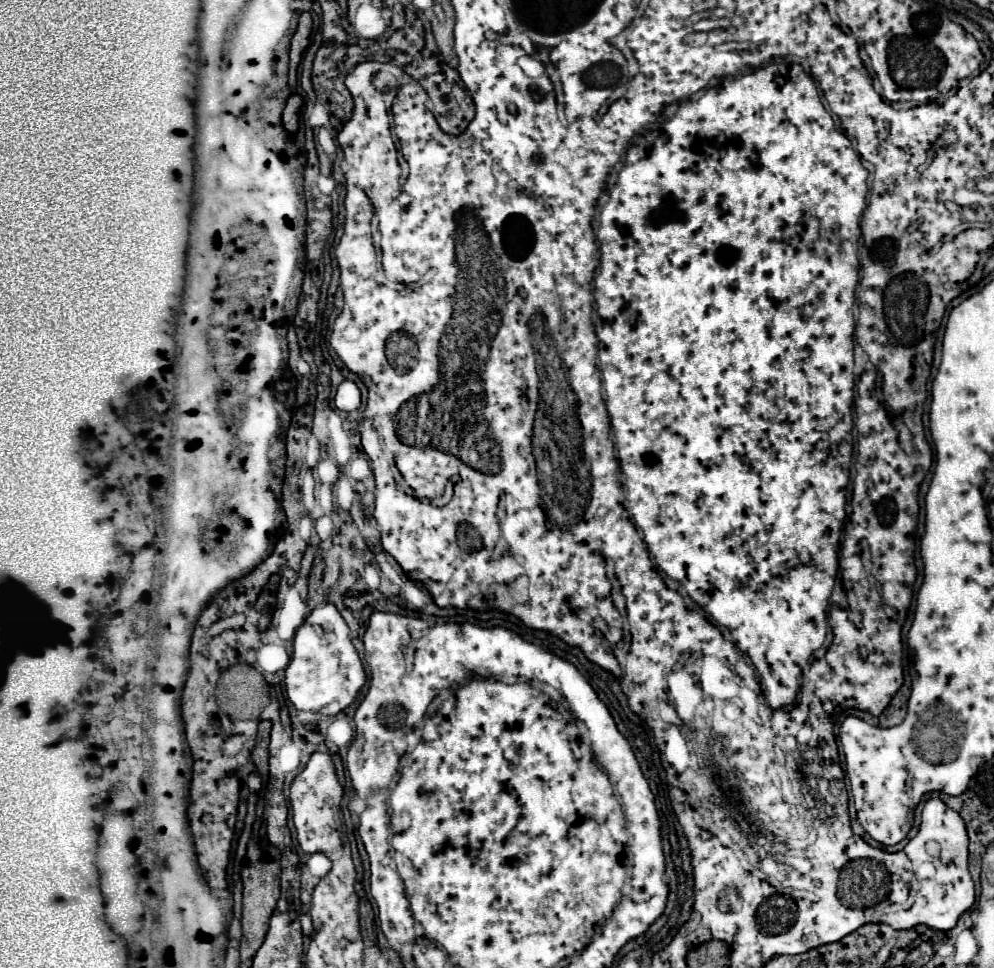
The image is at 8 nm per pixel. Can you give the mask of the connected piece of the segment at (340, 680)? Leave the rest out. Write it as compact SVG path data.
M318 605L296 629L294 653L284 675L290 703L302 711L336 715L356 699L364 681L364 667L350 641L350 629L346 621L336 605Z

